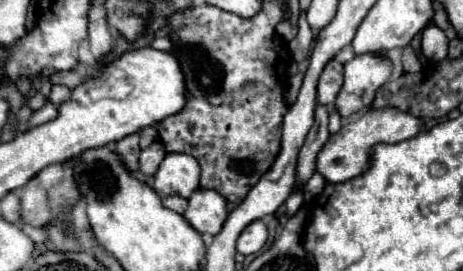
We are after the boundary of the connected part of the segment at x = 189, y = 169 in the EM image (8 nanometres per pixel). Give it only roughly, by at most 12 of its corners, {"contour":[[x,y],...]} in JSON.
{"contour":[[168,153],[154,177],[164,195],[190,197],[200,187],[192,155]]}

